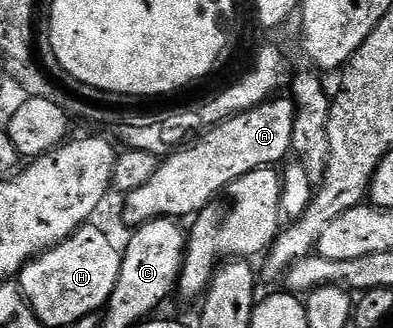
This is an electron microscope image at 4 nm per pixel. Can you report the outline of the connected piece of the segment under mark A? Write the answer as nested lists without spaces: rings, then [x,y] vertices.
[[[274,97],[260,104],[258,107],[248,109],[244,113],[225,119],[222,123],[209,128],[208,133],[203,134],[193,145],[183,147],[165,156],[159,162],[156,173],[140,189],[132,189],[121,200],[122,219],[130,226],[130,229],[142,227],[153,219],[176,219],[181,220],[182,215],[197,216],[199,211],[204,210],[210,203],[215,202],[225,192],[228,184],[252,173],[261,167],[274,167],[287,154],[292,151],[292,131],[296,121],[296,109],[293,98]]]

